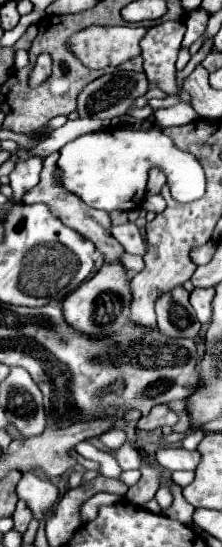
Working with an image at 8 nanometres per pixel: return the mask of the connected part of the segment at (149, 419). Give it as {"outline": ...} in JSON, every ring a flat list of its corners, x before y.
{"outline":[[160,405,160,407,154,407,146,417,142,417,138,421,138,429,156,429,156,427,162,427,162,425,174,425,178,421,178,415,174,411,168,409,168,405]]}

